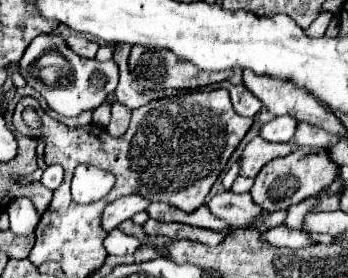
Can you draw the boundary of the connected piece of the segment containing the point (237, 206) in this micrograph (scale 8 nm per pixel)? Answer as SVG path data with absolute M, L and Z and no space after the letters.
M224 191L214 195L206 205L218 219L242 229L256 227L256 221L266 215L266 211L252 201L250 193L238 195L232 191Z

